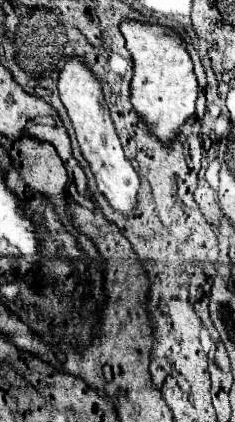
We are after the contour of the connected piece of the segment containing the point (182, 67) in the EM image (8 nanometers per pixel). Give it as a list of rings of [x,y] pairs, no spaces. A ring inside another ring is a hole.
[[[133,19],[121,21],[121,33],[127,41],[127,49],[133,57],[133,81],[131,81],[131,103],[139,117],[151,127],[151,131],[163,141],[171,143],[177,135],[179,127],[193,115],[195,101],[197,101],[197,77],[193,71],[193,61],[187,53],[187,45],[183,37],[165,27],[165,25],[151,25]],[[167,125],[177,125],[175,131]]]

